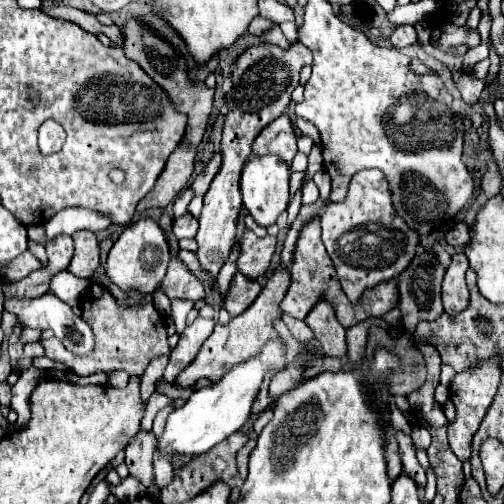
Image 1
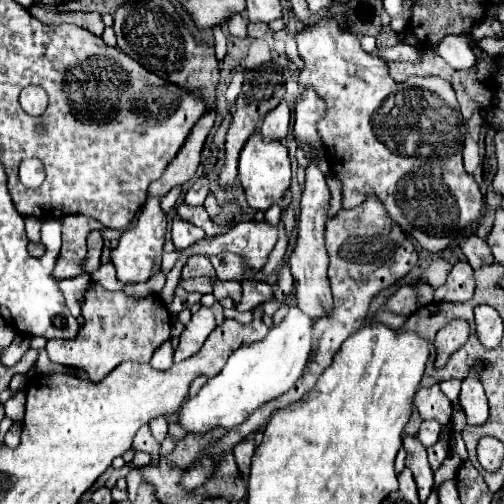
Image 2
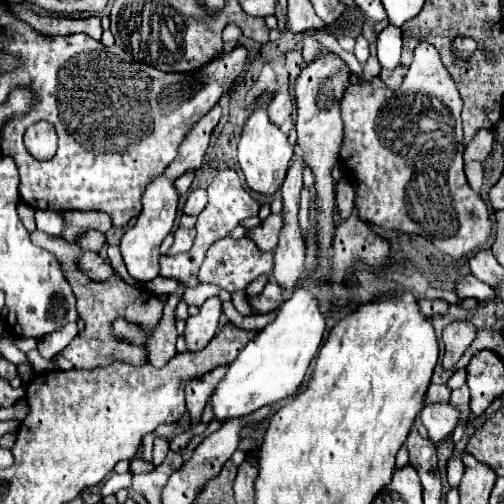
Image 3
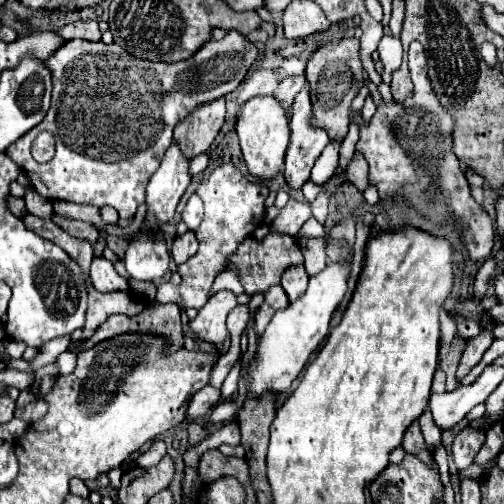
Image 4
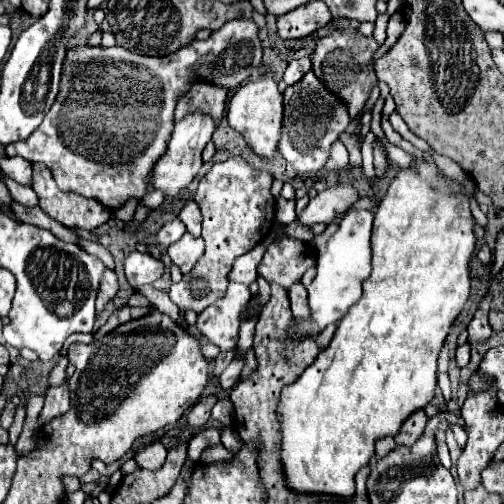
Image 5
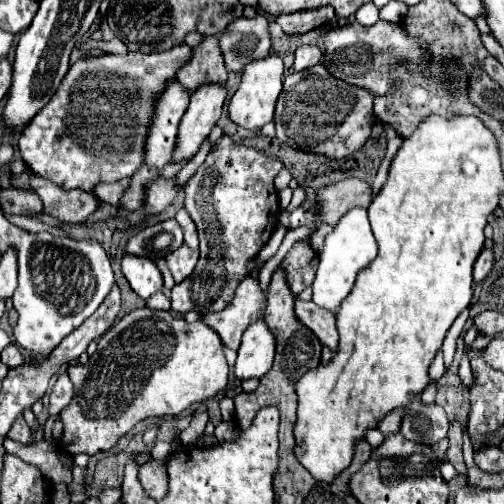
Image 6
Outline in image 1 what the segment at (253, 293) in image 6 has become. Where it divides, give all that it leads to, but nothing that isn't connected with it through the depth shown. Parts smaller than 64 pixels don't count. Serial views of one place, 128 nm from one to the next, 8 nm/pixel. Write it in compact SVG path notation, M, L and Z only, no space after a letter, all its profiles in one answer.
M200 316L190 326L186 326L186 330L180 334L176 348L170 354L170 360L164 372L164 380L168 384L172 384L172 380L176 380L176 376L196 358L200 346L212 334L212 330L214 330L214 320L206 320Z

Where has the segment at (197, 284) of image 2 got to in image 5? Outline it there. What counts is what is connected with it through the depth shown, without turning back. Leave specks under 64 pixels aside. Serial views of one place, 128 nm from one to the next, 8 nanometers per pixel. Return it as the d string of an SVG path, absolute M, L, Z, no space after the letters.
M280 238L266 248L264 258L258 264L258 274L264 280L276 282L288 290L292 284L300 282L302 274L314 264L316 264L314 248L310 250L308 244L294 238Z

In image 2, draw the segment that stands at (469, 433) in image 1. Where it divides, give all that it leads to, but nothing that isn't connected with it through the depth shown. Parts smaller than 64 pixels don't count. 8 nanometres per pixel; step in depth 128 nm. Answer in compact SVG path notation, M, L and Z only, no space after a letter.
M474 374L468 376L466 380L462 380L462 390L460 390L458 402L464 410L466 422L470 426L484 424L488 420L488 398L484 394L482 382Z

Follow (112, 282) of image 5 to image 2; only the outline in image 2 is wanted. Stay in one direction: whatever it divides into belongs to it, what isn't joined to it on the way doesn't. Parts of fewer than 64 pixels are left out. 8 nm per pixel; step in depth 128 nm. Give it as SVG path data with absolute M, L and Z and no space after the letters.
M80 214L62 218L62 250L52 270L52 276L56 276L56 280L82 274L80 264L86 256L86 236L88 232L101 227L104 228L100 222Z

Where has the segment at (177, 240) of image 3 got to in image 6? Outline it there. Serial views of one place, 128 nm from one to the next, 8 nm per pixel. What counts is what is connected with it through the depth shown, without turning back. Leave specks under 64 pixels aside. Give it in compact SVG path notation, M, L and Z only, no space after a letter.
M182 244L180 248L176 248L176 252L170 252L166 256L168 268L170 268L176 282L180 282L180 280L184 280L186 276L192 274L192 270L196 266L196 260L198 260L198 250L192 252L186 244Z

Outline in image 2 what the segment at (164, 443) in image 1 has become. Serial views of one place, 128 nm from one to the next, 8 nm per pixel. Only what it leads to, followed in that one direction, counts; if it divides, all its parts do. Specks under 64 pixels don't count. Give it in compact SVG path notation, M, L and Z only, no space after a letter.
M292 306L286 318L276 326L276 330L270 330L264 340L238 348L228 358L222 372L210 378L196 396L182 404L178 424L186 430L186 434L206 434L216 426L222 426L224 430L236 428L258 406L288 392L306 368L310 356L312 324L314 322L298 306Z

